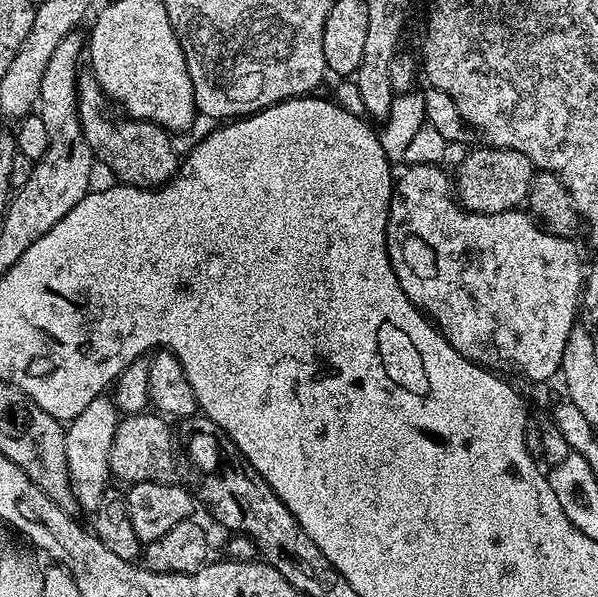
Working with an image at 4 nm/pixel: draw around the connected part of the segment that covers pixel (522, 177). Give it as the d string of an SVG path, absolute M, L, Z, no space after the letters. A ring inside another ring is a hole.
M479 147L457 166L456 176L454 172L454 196L460 207L468 212L481 212L483 216L519 209L532 189L534 169L530 158L509 148Z

